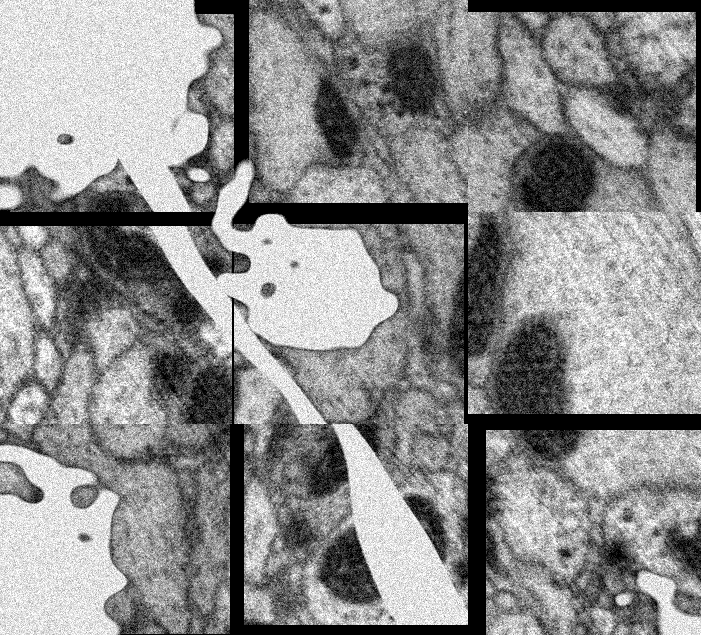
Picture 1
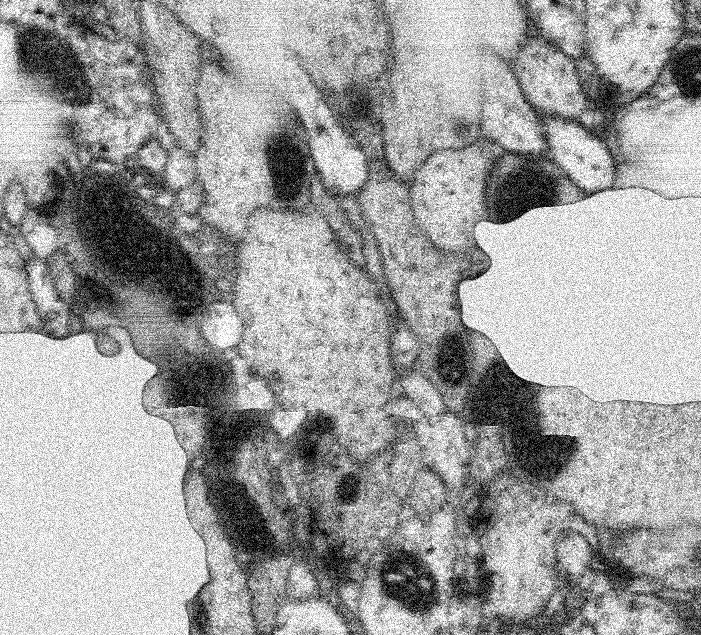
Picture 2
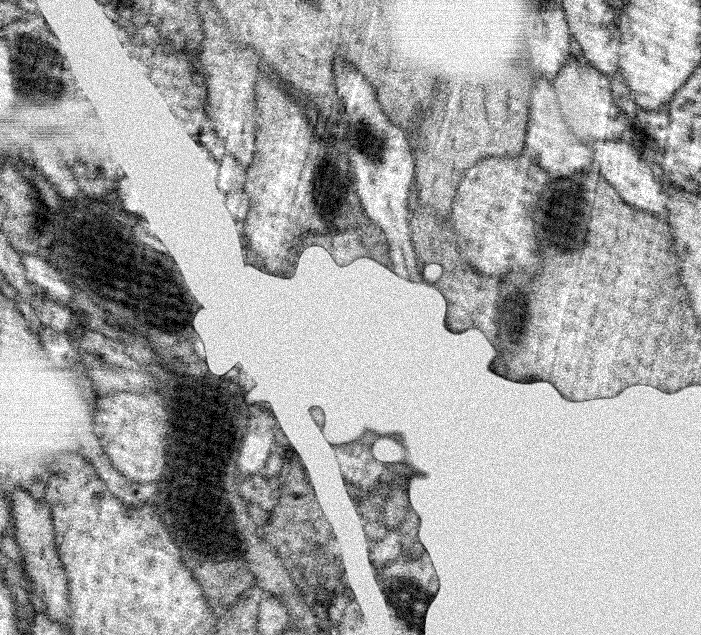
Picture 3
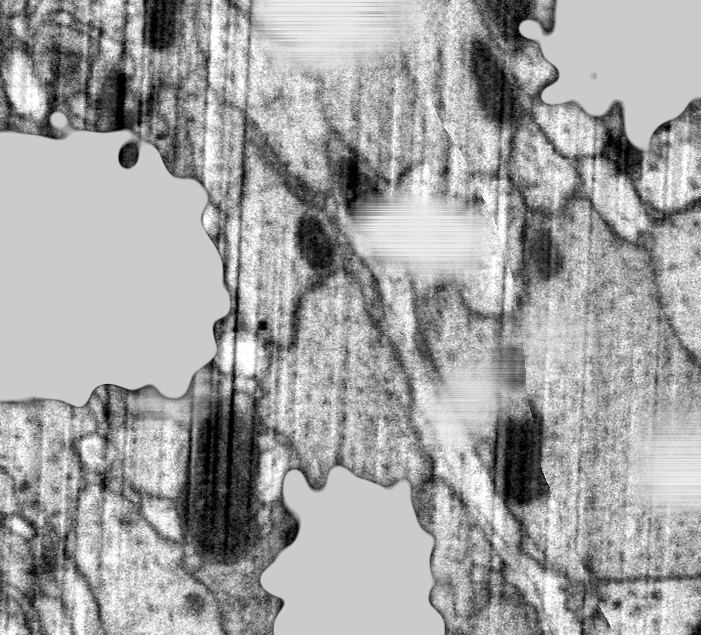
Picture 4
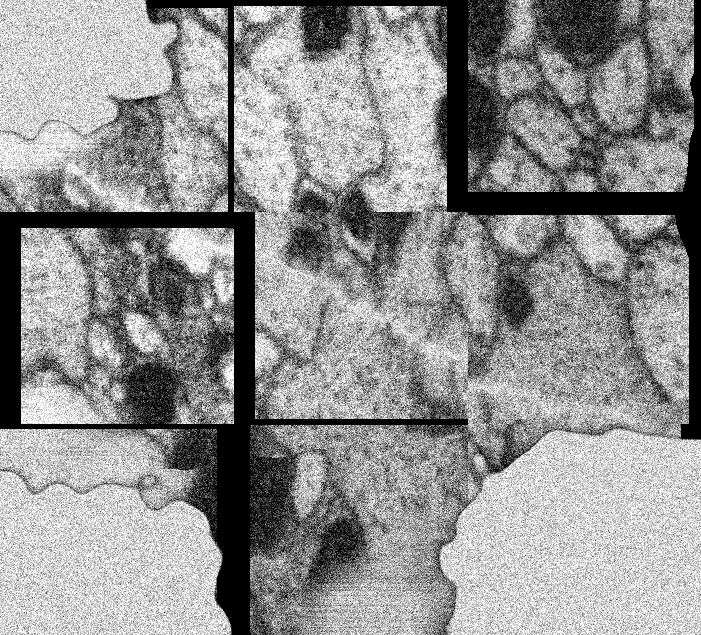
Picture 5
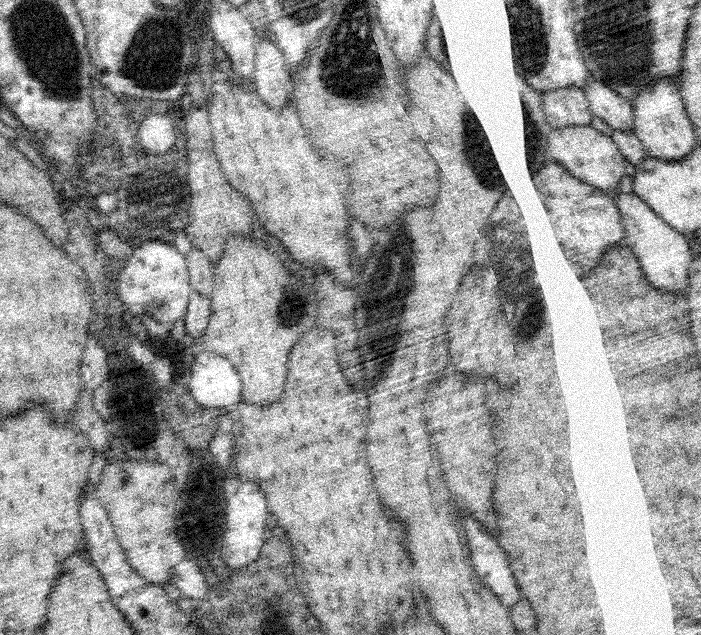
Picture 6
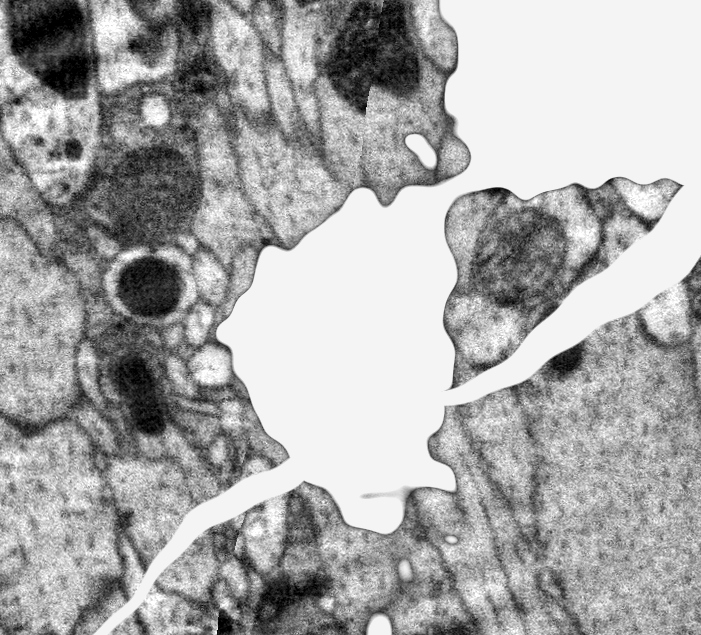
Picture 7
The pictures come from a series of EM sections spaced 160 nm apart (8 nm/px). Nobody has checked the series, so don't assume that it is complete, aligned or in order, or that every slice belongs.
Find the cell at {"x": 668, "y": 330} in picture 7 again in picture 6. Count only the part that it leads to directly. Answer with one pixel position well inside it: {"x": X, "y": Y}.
{"x": 663, "y": 251}

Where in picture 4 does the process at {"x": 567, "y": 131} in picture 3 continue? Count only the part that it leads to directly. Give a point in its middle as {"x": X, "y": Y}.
{"x": 545, "y": 178}

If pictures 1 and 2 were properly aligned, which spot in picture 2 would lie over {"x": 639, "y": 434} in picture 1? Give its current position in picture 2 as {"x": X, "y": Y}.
{"x": 593, "y": 433}

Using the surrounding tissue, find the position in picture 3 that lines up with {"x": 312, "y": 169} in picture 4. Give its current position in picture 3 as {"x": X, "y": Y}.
{"x": 333, "y": 145}

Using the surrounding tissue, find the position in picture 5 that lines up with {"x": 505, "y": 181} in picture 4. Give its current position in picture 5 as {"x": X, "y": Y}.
{"x": 478, "y": 170}

